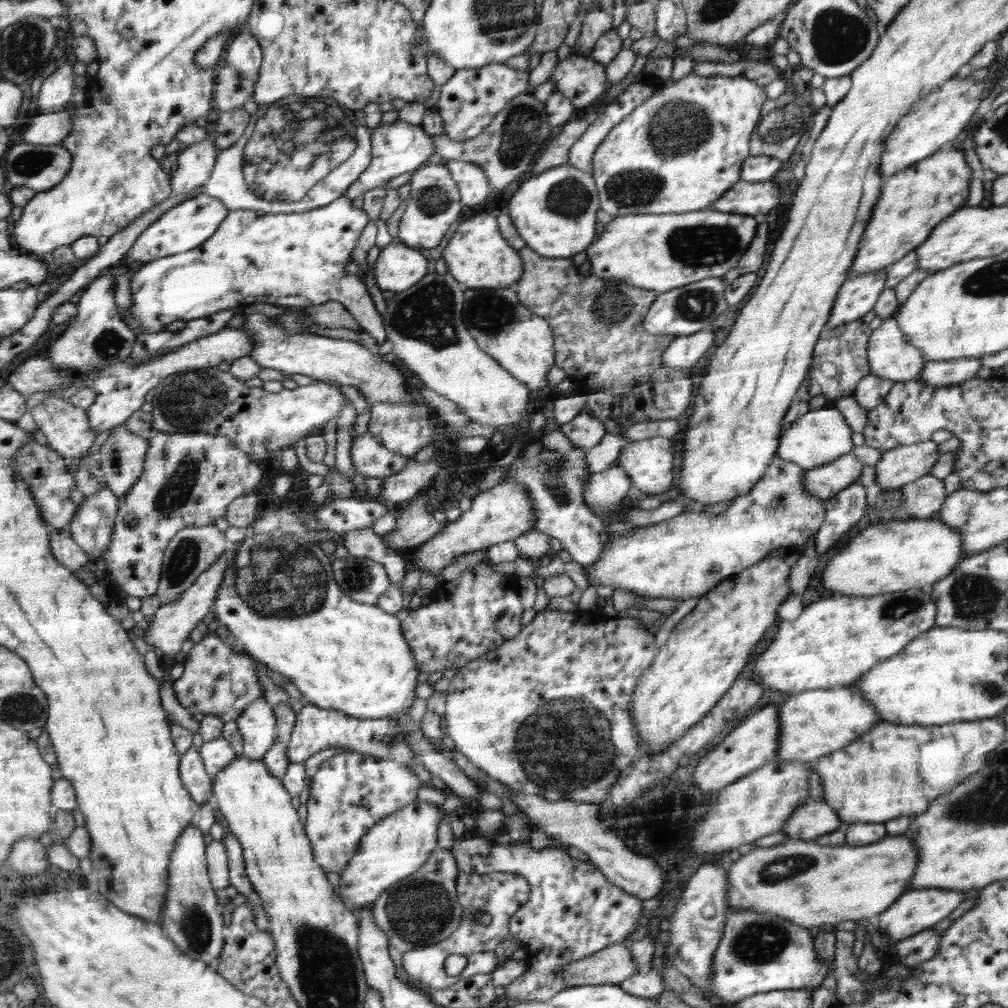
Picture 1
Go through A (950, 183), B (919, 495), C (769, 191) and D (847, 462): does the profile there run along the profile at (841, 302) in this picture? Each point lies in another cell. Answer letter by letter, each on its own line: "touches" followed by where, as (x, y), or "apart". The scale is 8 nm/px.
A: touches (868, 272)
B: apart
C: apart
D: apart

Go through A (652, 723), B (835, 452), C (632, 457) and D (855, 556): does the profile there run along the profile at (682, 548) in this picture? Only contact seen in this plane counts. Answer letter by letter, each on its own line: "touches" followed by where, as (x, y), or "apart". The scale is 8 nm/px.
A: touches (735, 573)
B: touches (791, 461)
C: apart
D: apart

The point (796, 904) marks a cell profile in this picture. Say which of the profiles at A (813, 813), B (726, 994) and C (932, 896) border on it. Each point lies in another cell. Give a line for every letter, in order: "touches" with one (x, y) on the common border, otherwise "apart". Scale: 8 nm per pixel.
A: touches (800, 839)
B: touches (769, 913)
C: touches (892, 902)

